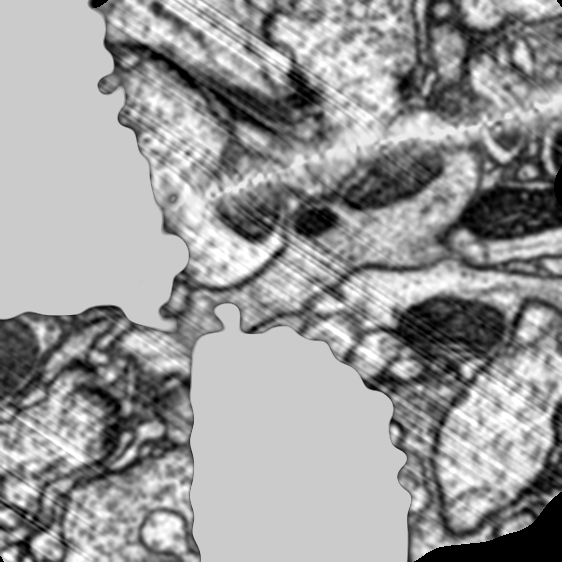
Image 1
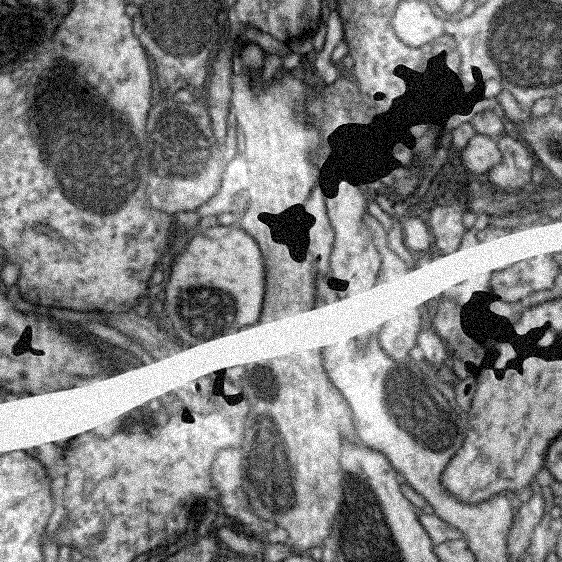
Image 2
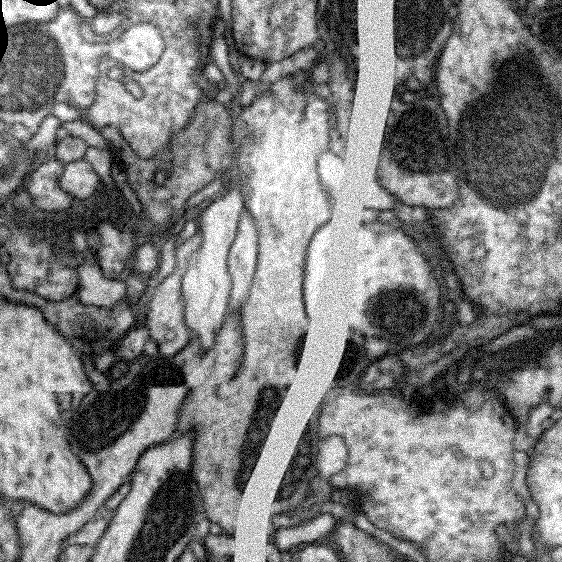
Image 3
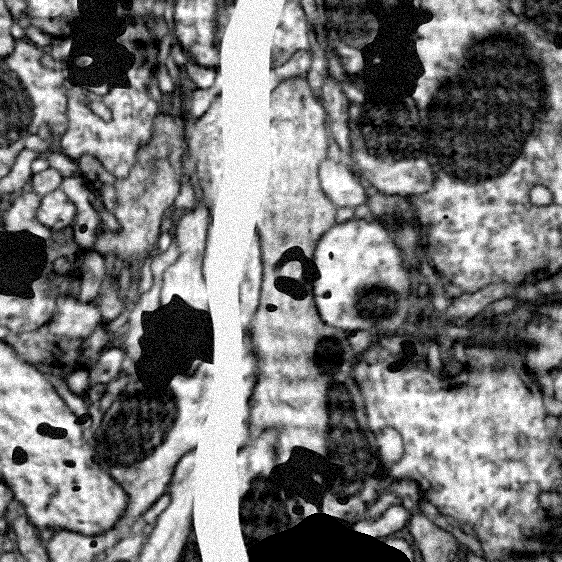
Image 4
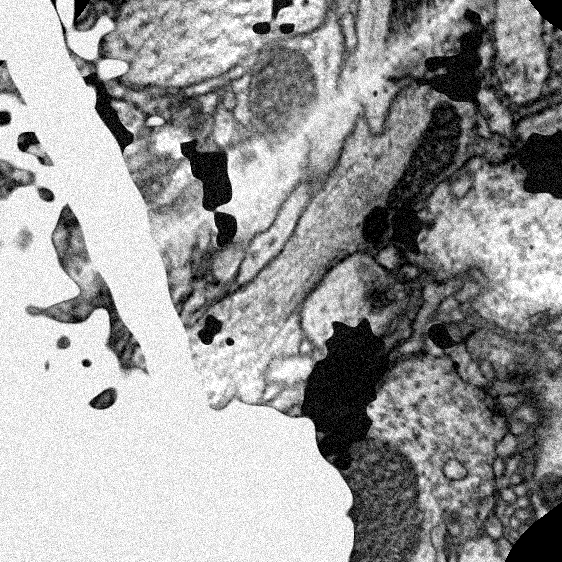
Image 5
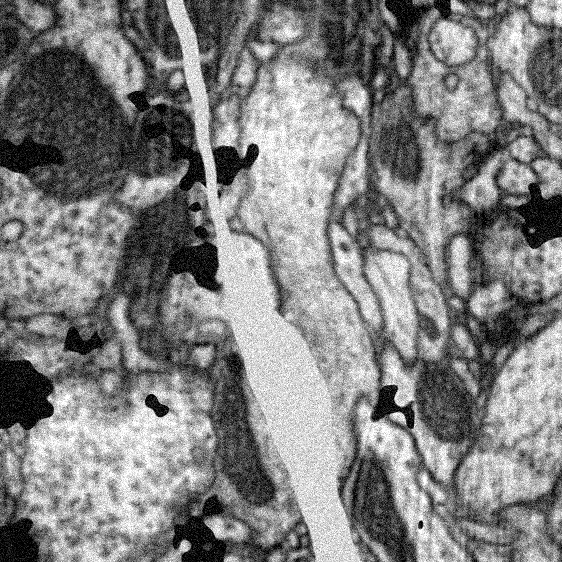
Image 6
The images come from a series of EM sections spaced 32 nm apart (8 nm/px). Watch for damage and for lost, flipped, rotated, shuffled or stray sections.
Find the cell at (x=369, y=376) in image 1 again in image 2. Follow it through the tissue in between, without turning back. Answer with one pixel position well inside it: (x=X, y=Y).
(x=402, y=320)

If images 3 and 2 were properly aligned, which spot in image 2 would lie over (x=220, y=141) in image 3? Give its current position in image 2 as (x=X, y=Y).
(x=339, y=118)

